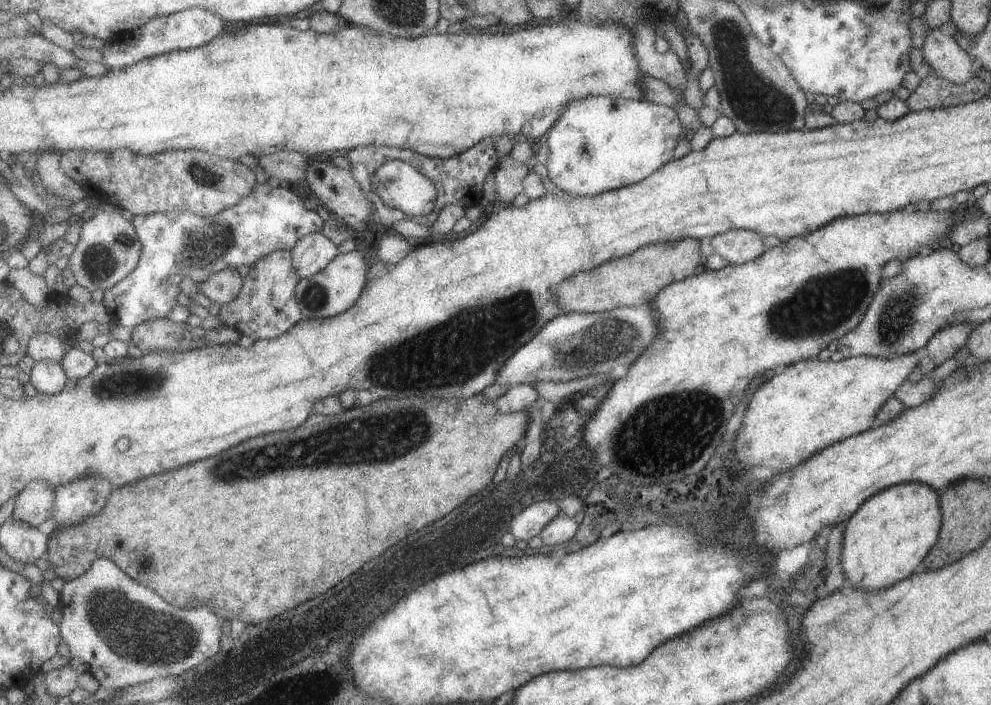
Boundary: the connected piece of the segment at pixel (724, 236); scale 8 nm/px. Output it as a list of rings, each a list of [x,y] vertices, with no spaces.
[[[730,230],[712,237],[712,248],[729,264],[744,264],[745,262],[758,258],[767,249],[764,246],[765,235],[754,230]]]

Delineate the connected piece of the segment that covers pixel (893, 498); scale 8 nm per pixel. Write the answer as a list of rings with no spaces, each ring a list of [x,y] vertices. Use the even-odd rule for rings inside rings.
[[[906,482],[873,494],[845,522],[840,564],[846,583],[878,592],[918,572],[928,551],[938,542],[941,526],[940,498],[930,486]]]

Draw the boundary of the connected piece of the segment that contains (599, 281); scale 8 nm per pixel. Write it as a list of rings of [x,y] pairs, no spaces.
[[[682,238],[662,244],[640,246],[635,253],[606,262],[596,270],[576,274],[560,286],[560,304],[566,313],[599,313],[621,307],[648,305],[665,286],[684,280],[703,268],[701,241]]]

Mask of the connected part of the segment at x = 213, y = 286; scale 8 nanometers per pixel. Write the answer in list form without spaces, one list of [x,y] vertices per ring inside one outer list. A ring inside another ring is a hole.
[[[228,268],[222,272],[212,274],[210,280],[197,284],[201,292],[207,295],[213,303],[221,303],[222,306],[234,302],[244,288],[244,276],[236,269]]]

